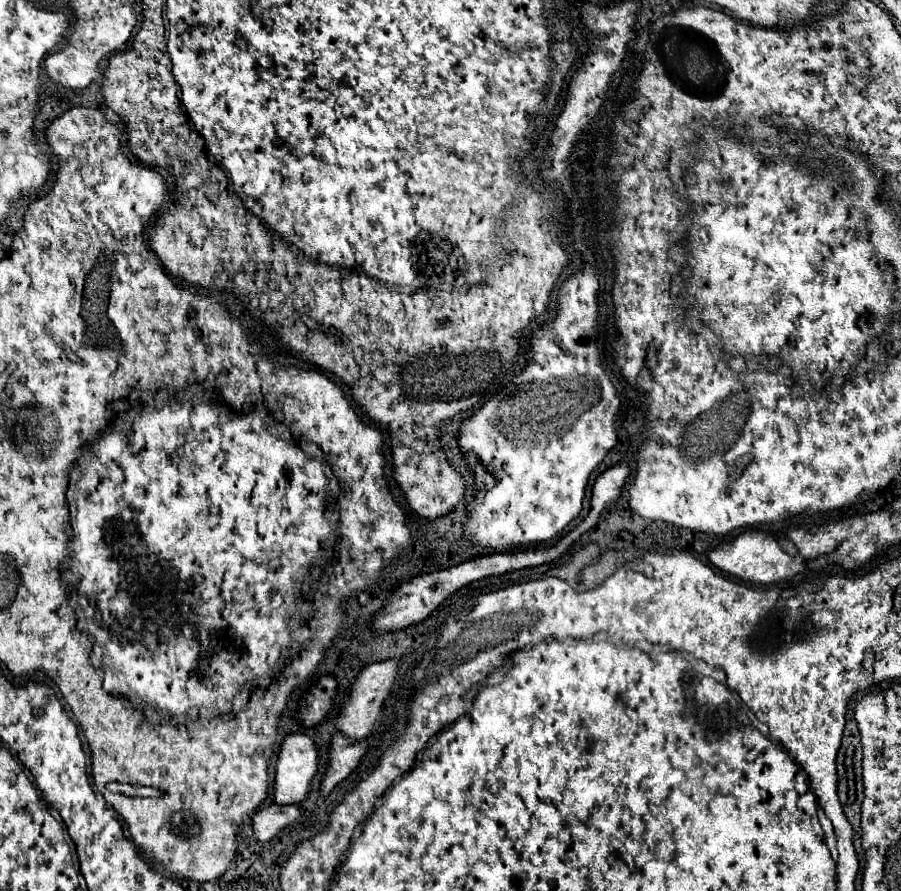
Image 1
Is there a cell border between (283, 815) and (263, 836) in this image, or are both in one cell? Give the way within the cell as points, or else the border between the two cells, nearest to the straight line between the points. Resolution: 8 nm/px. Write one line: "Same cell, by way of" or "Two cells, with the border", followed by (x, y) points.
Same cell, by way of (272, 826)

